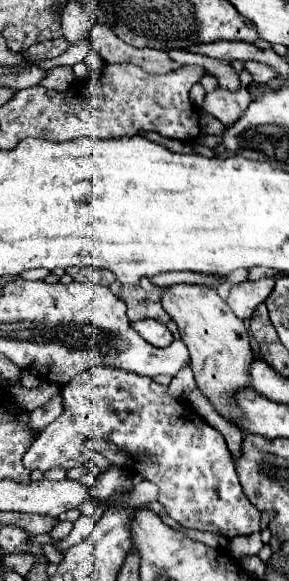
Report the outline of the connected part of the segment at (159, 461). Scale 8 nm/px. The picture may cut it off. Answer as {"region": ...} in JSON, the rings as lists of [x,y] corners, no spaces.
{"region":[[[91,368],[63,386],[63,406],[63,414],[37,436],[37,440],[23,456],[23,464],[29,470],[69,470],[87,464],[91,454],[99,452],[109,458],[111,464],[115,464],[117,468],[123,468],[131,474],[139,474],[143,480],[157,484],[157,502],[181,526],[197,526],[195,530],[203,528],[203,532],[223,534],[227,538],[259,532],[261,512],[243,494],[225,438],[219,430],[215,430],[203,418],[191,412],[187,404],[173,398],[167,392],[167,386],[161,386],[147,376],[135,376],[133,372],[123,372],[119,368]]]}

